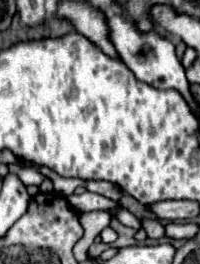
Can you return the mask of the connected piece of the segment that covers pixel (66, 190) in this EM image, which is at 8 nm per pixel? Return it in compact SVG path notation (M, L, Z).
M40 166L38 168L42 174L46 174L52 182L54 182L54 190L58 192L58 194L62 194L62 196L72 196L74 194L74 190L78 188L78 186L82 186L82 184L76 184L76 180L80 182L80 178L62 178L62 176L58 176L56 172L52 172L50 168L44 168L44 166Z

